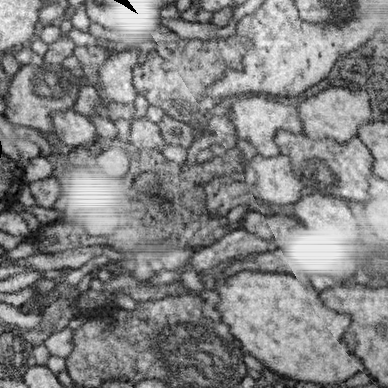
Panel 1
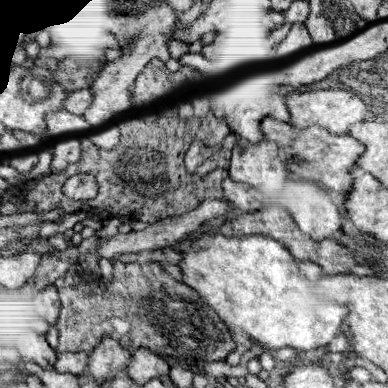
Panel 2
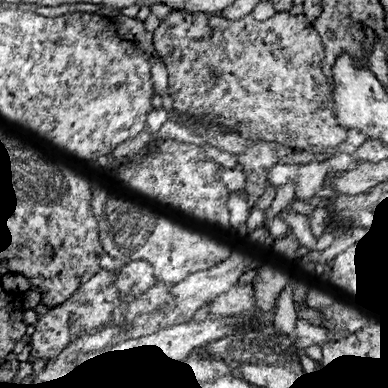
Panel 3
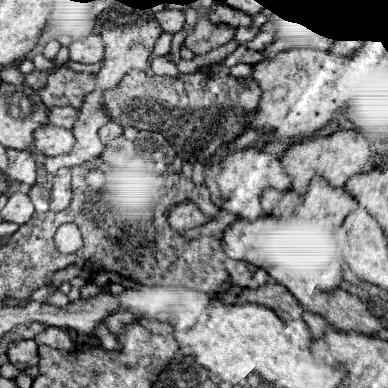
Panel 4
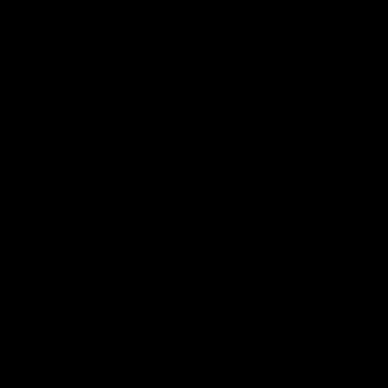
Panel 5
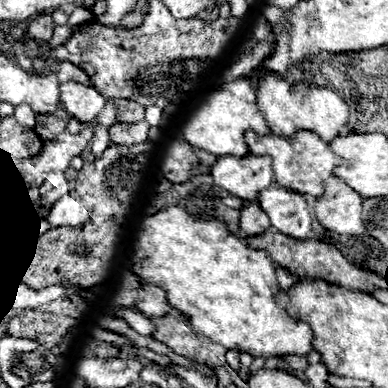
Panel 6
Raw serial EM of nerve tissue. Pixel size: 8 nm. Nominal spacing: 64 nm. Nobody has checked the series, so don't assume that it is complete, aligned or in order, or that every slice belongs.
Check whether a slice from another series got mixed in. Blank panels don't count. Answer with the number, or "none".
3

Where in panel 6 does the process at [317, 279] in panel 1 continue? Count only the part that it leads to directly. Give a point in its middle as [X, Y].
[286, 280]

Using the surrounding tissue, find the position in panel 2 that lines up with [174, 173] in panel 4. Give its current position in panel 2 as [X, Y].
[177, 115]

